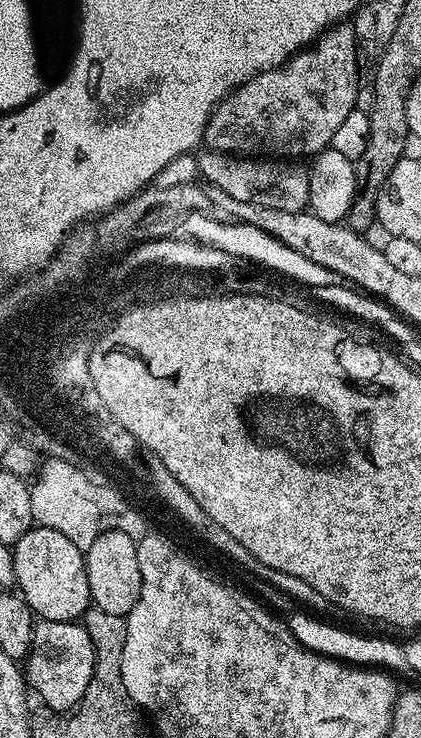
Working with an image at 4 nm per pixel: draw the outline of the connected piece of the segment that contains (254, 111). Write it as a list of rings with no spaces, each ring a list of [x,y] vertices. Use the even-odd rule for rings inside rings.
[[[348,26],[327,28],[313,44],[308,45],[303,52],[297,52],[296,55],[290,57],[281,68],[271,68],[268,72],[259,72],[256,76],[251,76],[244,84],[238,85],[227,93],[224,99],[216,105],[212,117],[208,120],[208,125],[204,128],[203,143],[213,152],[226,152],[245,158],[300,158],[296,156],[311,158],[319,154],[319,152],[323,152],[325,148],[331,145],[334,134],[338,131],[338,125],[346,119],[346,114],[355,112],[358,108],[356,91],[360,88],[360,60],[362,61],[362,56],[358,51],[355,31],[351,27],[344,27]]]

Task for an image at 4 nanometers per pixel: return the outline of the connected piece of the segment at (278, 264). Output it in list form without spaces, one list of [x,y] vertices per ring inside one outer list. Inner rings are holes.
[[[190,212],[179,219],[179,222],[175,225],[175,227],[177,226],[177,232],[175,233],[185,239],[222,250],[224,253],[234,254],[238,260],[252,260],[260,266],[294,279],[292,281],[303,287],[335,288],[343,285],[344,281],[340,275],[334,273],[334,270],[326,270],[324,266],[319,266],[316,262],[303,257],[296,250],[291,250],[290,246],[278,242],[273,235],[268,235],[249,224],[228,223],[230,224],[220,222],[214,219],[214,216],[202,212]]]

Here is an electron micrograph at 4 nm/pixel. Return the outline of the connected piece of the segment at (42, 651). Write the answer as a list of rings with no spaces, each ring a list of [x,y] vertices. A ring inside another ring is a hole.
[[[40,620],[32,635],[32,645],[22,667],[28,681],[29,689],[36,692],[56,711],[56,714],[68,714],[79,705],[86,694],[86,686],[90,686],[90,674],[94,674],[94,642],[90,642],[90,634],[83,623],[71,620]]]

